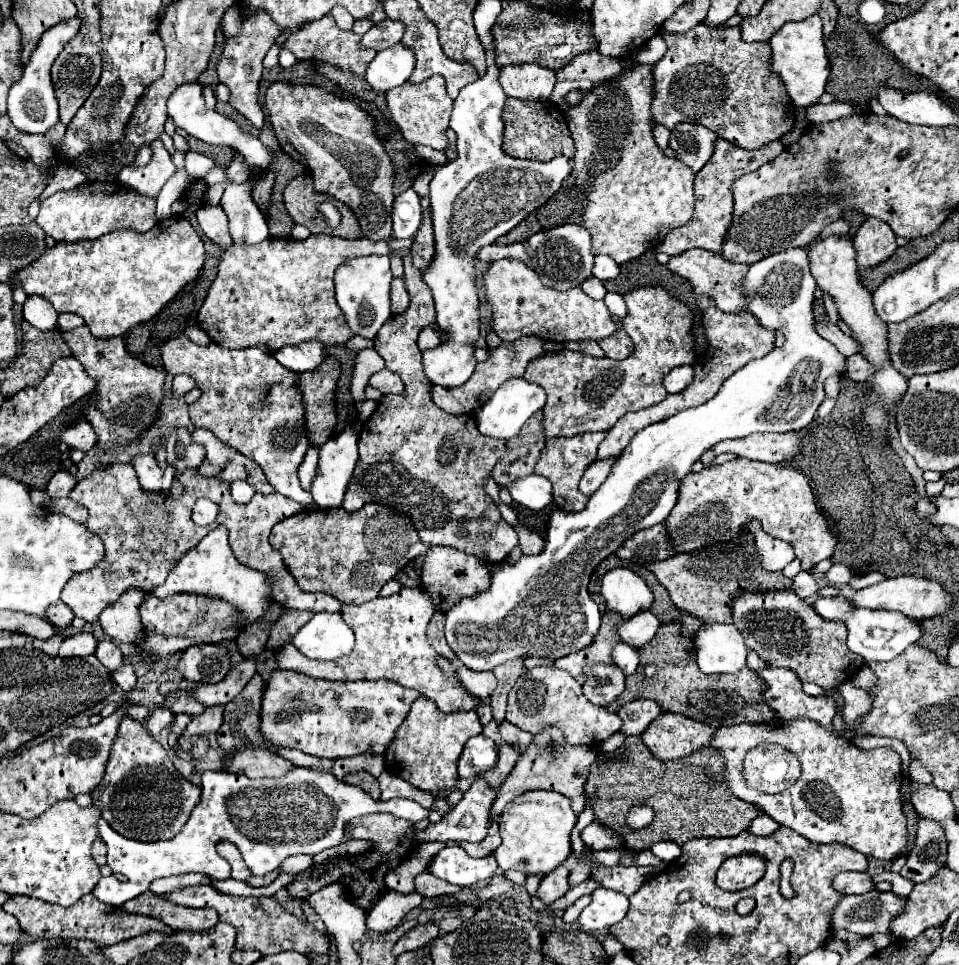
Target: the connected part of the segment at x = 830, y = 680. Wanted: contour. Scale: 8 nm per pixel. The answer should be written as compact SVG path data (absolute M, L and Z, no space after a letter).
M792 591L740 595L740 599L732 603L732 615L746 645L756 651L768 667L788 667L804 683L816 683L828 691L848 681L864 665L864 659L852 655L846 647L846 627L838 621L822 619L812 605Z

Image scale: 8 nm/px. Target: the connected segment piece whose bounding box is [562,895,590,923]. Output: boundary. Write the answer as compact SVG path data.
M584 895L584 897L576 899L576 903L572 903L572 905L564 911L564 917L562 917L564 923L576 923L576 919L580 917L582 909L588 907L588 903L590 903L590 895Z

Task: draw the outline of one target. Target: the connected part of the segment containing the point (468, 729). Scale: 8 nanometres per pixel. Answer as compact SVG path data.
M418 697L412 703L410 713L398 727L396 737L390 743L388 751L384 753L386 769L392 771L392 775L398 775L404 781L412 783L420 791L440 793L440 791L452 789L458 781L458 771L456 771L458 763L456 761L458 761L466 741L480 733L482 733L482 725L480 725L476 713L472 713L472 711L442 713L436 707L436 703L432 703L428 697Z

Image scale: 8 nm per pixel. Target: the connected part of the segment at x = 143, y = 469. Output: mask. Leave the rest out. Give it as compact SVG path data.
M138 453L136 457L132 457L130 465L136 469L140 483L146 487L146 491L160 491L160 467L154 459L154 455L142 455Z

